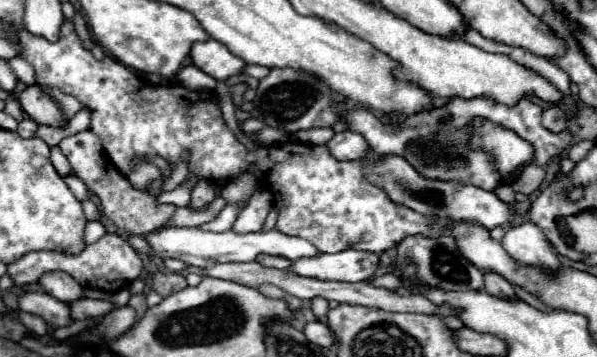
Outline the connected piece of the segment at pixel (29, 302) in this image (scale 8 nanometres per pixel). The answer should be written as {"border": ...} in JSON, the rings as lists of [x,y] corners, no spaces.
{"border":[[[25,291],[19,295],[19,309],[43,317],[51,331],[57,327],[71,325],[73,319],[69,315],[69,307],[63,301],[57,301],[55,297],[43,293],[43,291]]]}

